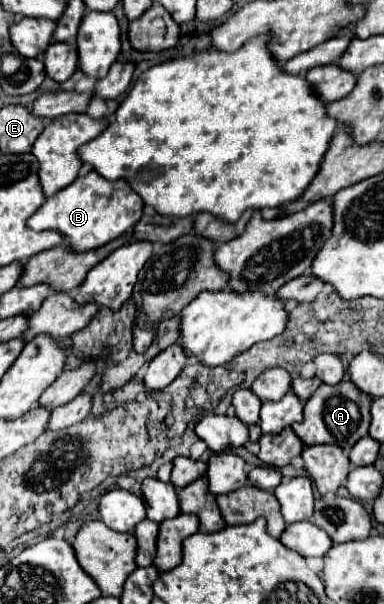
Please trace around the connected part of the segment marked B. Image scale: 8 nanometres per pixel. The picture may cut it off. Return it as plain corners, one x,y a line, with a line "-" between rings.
88,172
86,176
76,178
70,186
62,188
58,194
46,198
26,226
30,226
34,232
60,232
66,236
68,248
72,252
90,252
128,234
140,220
142,208
142,198
138,198
138,194
134,194
126,182
106,182
100,174

